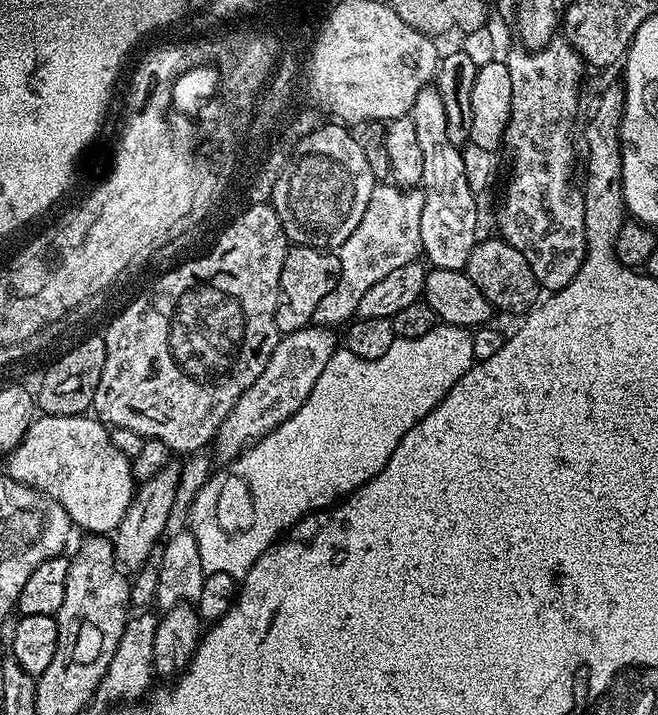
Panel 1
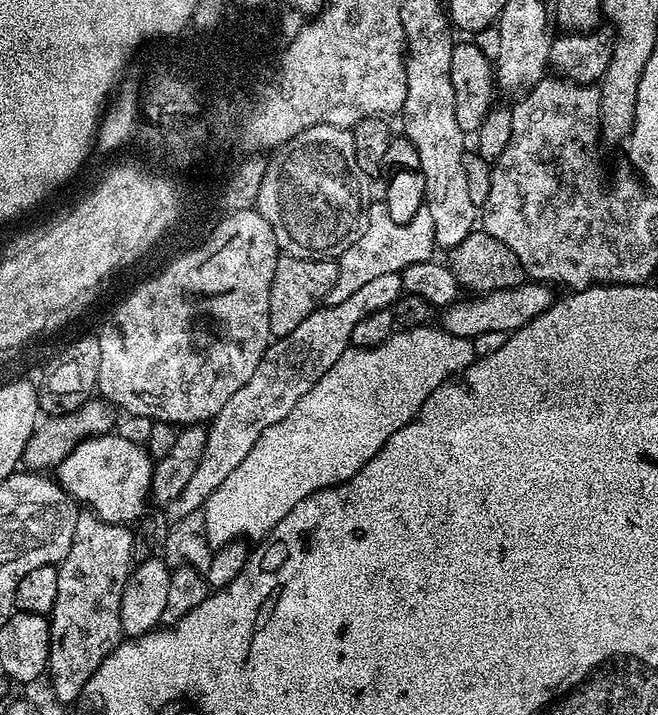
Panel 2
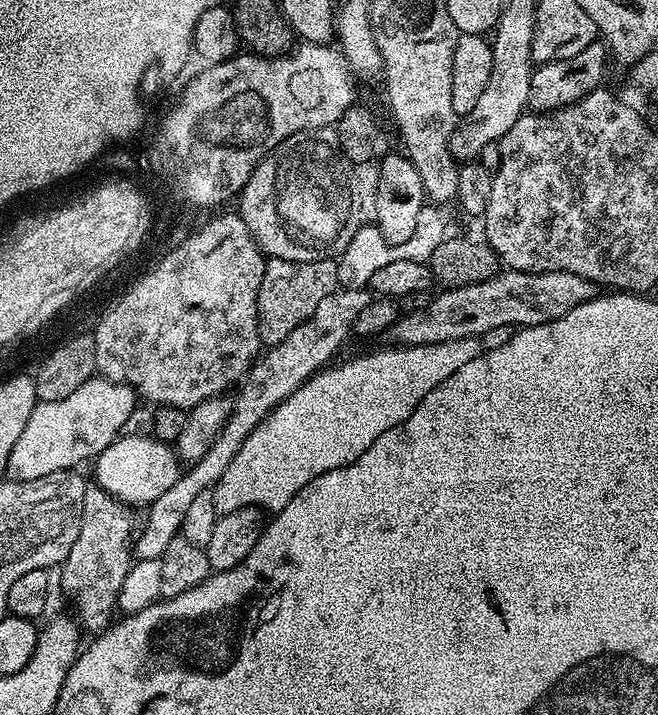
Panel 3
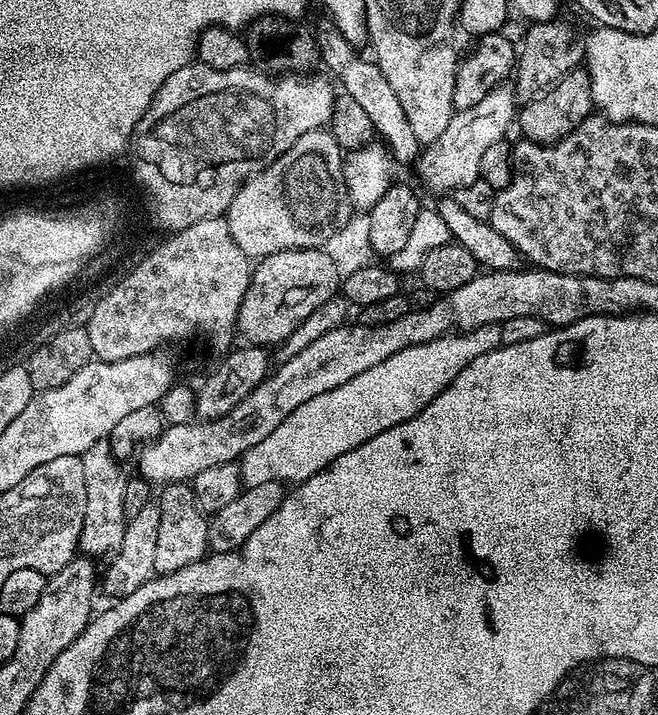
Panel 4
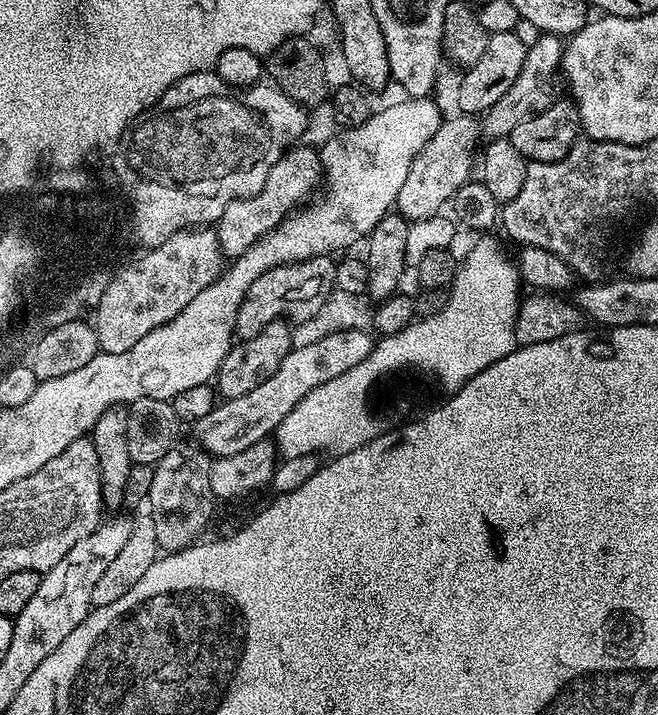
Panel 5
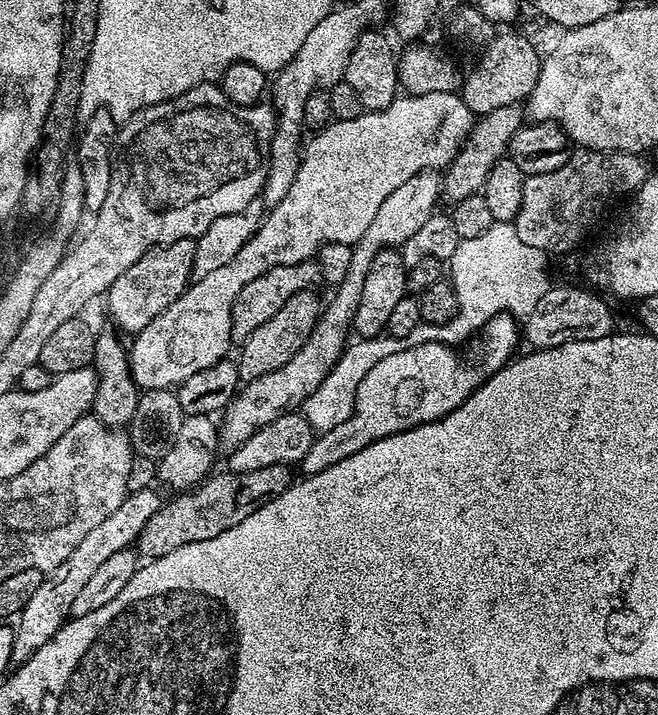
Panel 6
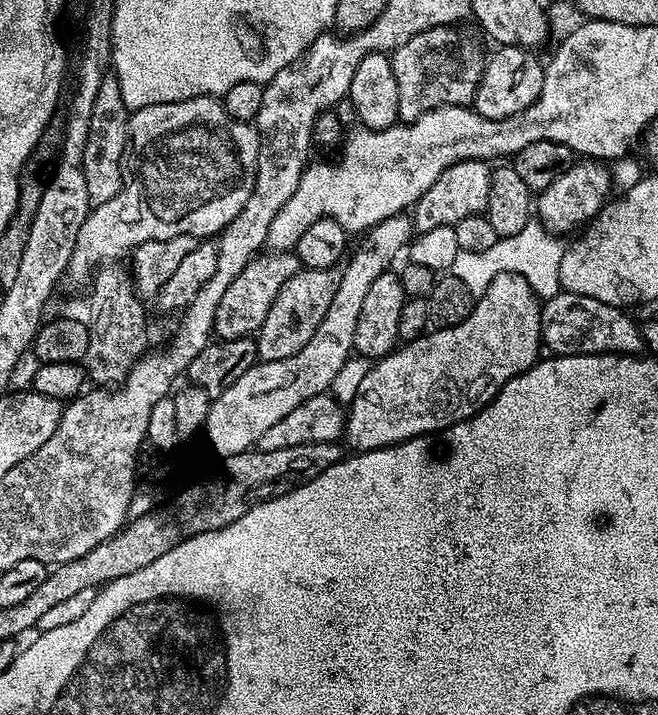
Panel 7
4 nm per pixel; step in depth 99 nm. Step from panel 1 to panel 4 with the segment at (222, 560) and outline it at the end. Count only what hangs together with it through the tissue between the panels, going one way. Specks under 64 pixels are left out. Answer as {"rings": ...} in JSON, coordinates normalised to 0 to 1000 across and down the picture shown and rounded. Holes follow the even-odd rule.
{"rings":[[[739,453],[731,459],[722,459],[717,464],[704,467],[682,467],[660,473],[657,478],[641,478],[635,484],[623,484],[617,490],[605,490],[605,495],[593,495],[587,506],[574,506],[574,512],[562,512],[562,517],[544,523],[544,529],[532,529],[532,534],[520,534],[508,545],[495,545],[495,551],[483,551],[483,557],[471,557],[471,562],[459,562],[453,573],[447,573],[392,624],[386,624],[371,634],[363,645],[368,671],[372,678],[391,677],[392,674],[410,674],[424,671],[427,674],[454,674],[468,671],[483,657],[502,652],[508,641],[520,641],[532,629],[562,618],[568,607],[581,607],[581,601],[593,601],[593,596],[605,596],[623,585],[629,585],[655,559],[672,545],[696,529],[696,523],[720,501],[733,501],[745,490],[760,485],[760,462],[752,453]]]}

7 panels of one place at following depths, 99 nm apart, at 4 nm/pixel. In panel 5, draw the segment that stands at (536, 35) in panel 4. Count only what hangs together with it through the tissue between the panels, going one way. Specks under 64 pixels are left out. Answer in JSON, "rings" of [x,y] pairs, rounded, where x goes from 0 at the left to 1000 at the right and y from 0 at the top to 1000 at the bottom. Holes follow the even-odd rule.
{"rings":[[[821,48],[813,52],[815,57],[807,57],[802,62],[802,74],[799,76],[799,87],[793,87],[793,98],[787,103],[787,109],[781,109],[781,120],[775,120],[775,126],[769,126],[769,131],[763,131],[763,137],[757,137],[757,143],[751,143],[751,148],[743,151],[740,157],[734,158],[733,162],[733,185],[742,196],[764,196],[781,182],[781,176],[787,176],[787,171],[793,171],[799,164],[807,162],[812,157],[822,157],[824,154],[830,154],[834,148],[839,147],[842,136],[847,133],[845,129],[845,106],[848,112],[848,102],[854,95],[854,85],[857,83],[857,64],[859,57],[848,50],[834,50],[831,48]]]}

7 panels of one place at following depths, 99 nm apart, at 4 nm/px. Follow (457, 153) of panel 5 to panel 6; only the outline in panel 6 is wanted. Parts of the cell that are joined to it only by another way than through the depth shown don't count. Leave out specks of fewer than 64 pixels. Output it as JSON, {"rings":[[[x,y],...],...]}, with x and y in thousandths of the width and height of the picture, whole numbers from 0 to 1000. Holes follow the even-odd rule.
{"rings":[[[652,238],[629,243],[629,249],[617,249],[581,288],[574,288],[574,299],[568,299],[568,310],[562,310],[556,327],[544,333],[535,343],[532,355],[532,373],[526,389],[520,389],[517,397],[509,399],[505,421],[497,422],[489,441],[470,467],[467,478],[432,512],[415,517],[407,523],[386,529],[372,536],[339,571],[331,587],[334,606],[334,627],[342,634],[356,631],[386,601],[398,601],[416,585],[422,585],[432,576],[442,576],[451,568],[460,566],[462,559],[495,529],[495,523],[514,506],[524,487],[532,480],[532,466],[536,463],[535,446],[544,434],[544,417],[550,417],[550,400],[556,396],[556,383],[568,366],[568,361],[584,347],[606,348],[620,337],[652,305],[664,301],[663,284],[672,280],[672,246],[667,239]]]}

